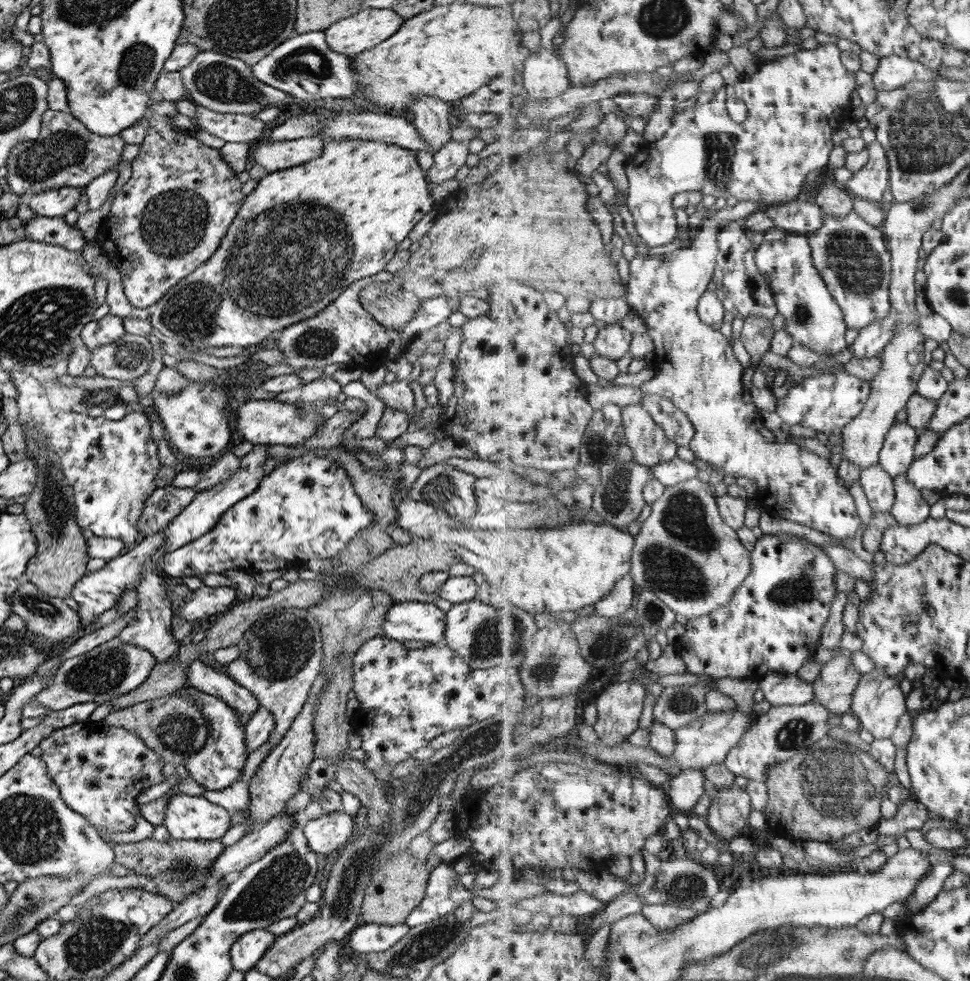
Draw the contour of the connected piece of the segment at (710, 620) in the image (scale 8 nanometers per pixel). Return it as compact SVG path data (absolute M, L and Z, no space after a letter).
M781 533L779 535L762 535L758 539L755 548L752 550L752 571L747 579L735 592L731 601L725 607L721 606L709 615L703 615L696 619L688 619L685 628L686 631L678 640L679 653L688 666L689 673L705 674L713 679L733 678L743 680L761 681L768 674L772 673L796 673L804 666L807 658L812 656L818 649L822 630L830 618L832 611L832 602L837 596L837 584L835 584L835 565L834 562L824 553L824 549L815 544L809 543L800 537L791 536L790 534Z

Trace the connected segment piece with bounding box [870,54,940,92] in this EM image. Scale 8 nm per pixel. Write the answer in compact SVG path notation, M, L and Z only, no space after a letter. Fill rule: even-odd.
M896 54L879 58L877 70L870 76L870 84L877 92L895 90L918 80L934 81L940 77L932 68Z

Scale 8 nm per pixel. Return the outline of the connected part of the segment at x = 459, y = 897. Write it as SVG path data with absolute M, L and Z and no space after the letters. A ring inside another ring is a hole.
M440 862L440 864L428 874L426 887L421 902L407 915L404 924L408 927L416 927L420 924L428 924L442 916L455 912L463 903L481 905L480 899L474 896L470 890L465 890L459 882L459 875L452 870L451 863Z

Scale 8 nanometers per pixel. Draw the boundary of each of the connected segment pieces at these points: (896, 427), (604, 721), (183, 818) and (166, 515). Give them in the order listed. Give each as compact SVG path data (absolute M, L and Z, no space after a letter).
M894 422L880 452L880 464L891 476L906 474L916 459L915 447L920 435L908 422Z
M637 681L610 682L607 688L598 692L596 706L598 707L598 720L594 731L598 734L599 743L608 747L621 743L629 743L633 732L639 730L639 718L643 714L647 700L645 685Z
M173 795L165 803L162 825L172 839L217 840L230 827L230 813L202 796Z
M156 487L145 500L141 517L135 523L140 530L141 538L163 532L169 522L191 502L195 493L193 487Z

